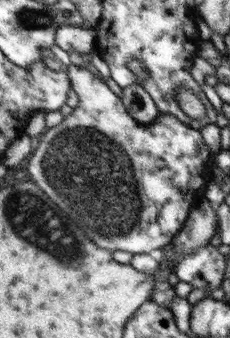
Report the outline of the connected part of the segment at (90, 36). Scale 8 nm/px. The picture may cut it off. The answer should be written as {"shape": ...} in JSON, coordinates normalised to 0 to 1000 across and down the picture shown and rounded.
{"shape":[[[274,71],[239,95],[239,130],[296,157],[339,154],[374,169],[413,154],[417,95],[396,80]]]}

